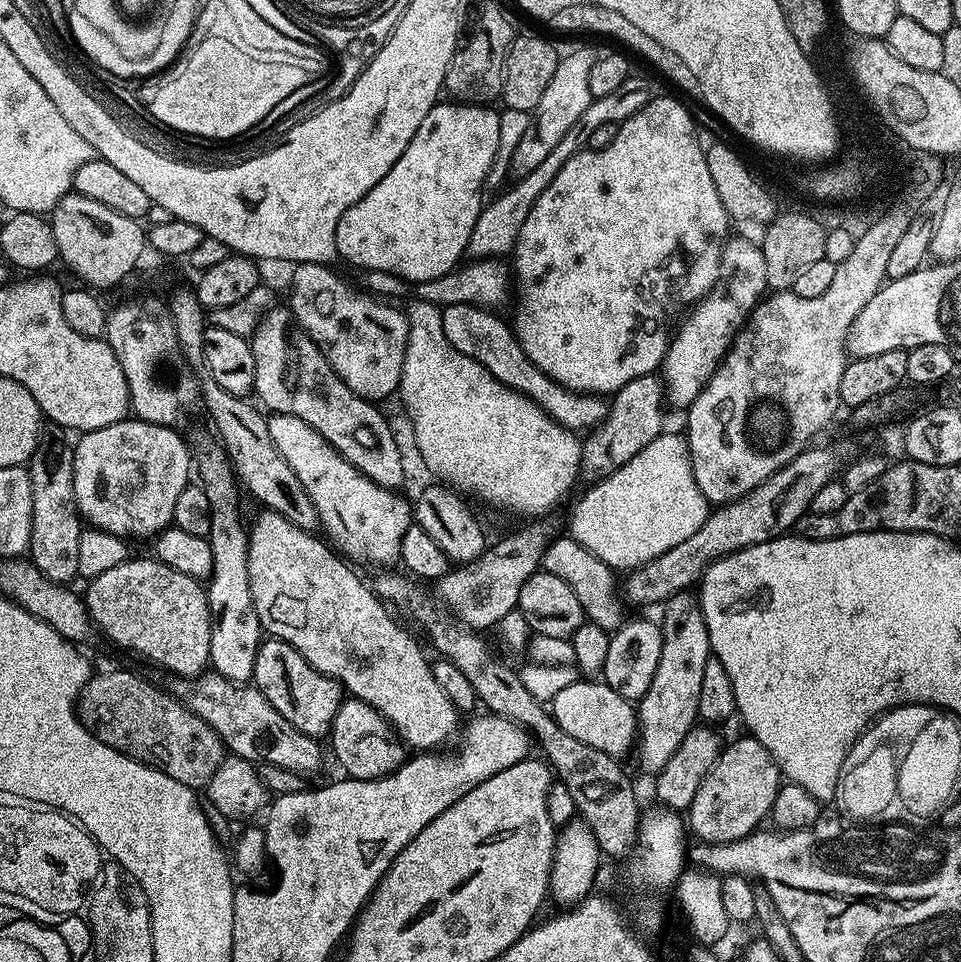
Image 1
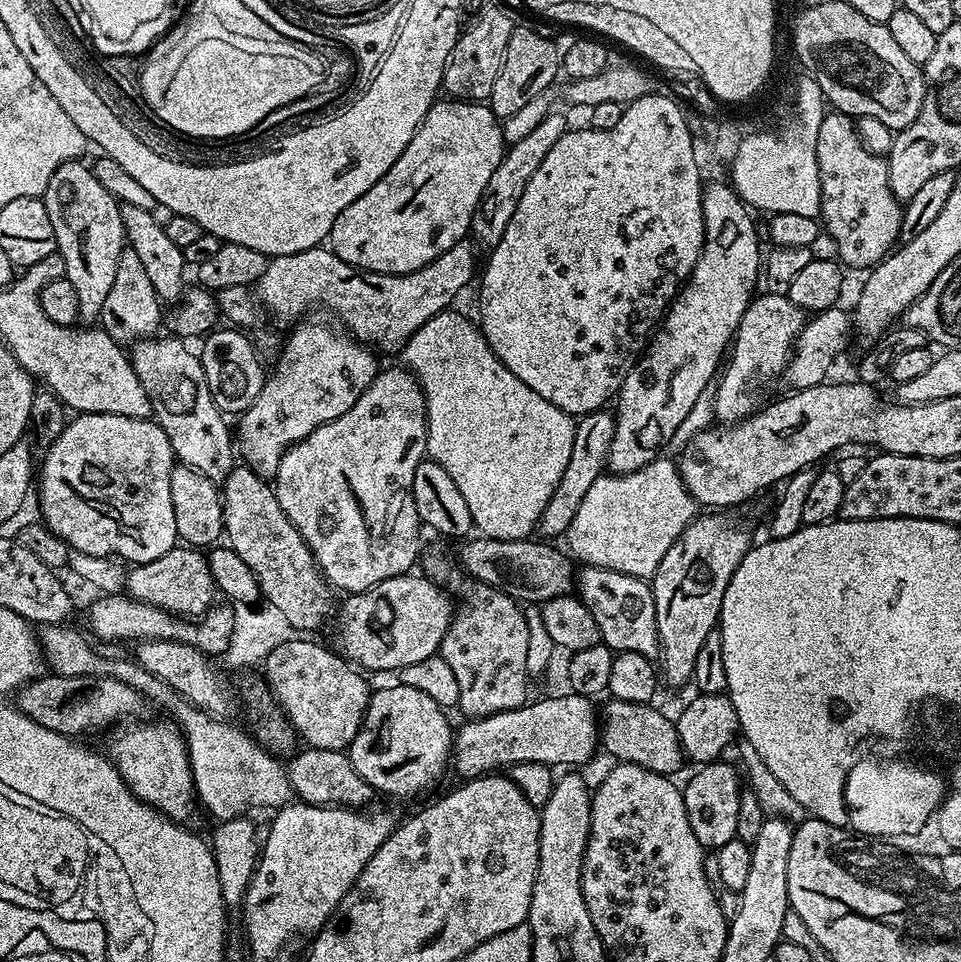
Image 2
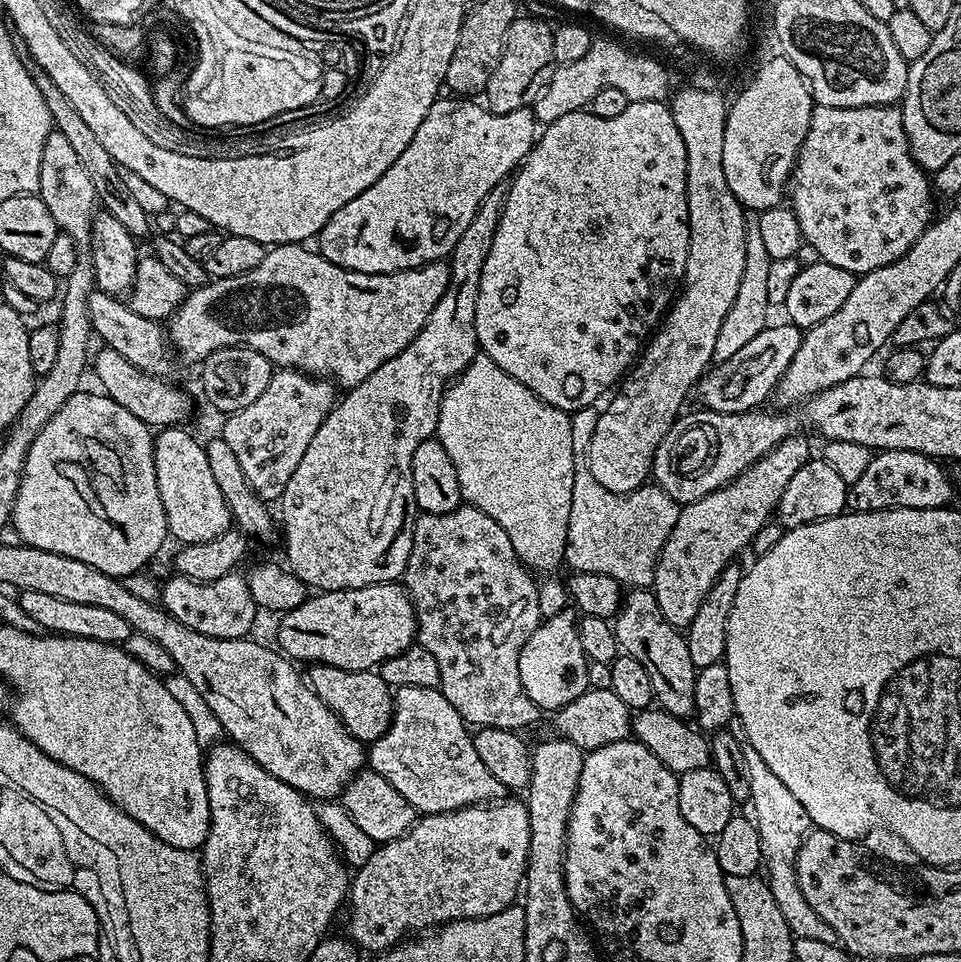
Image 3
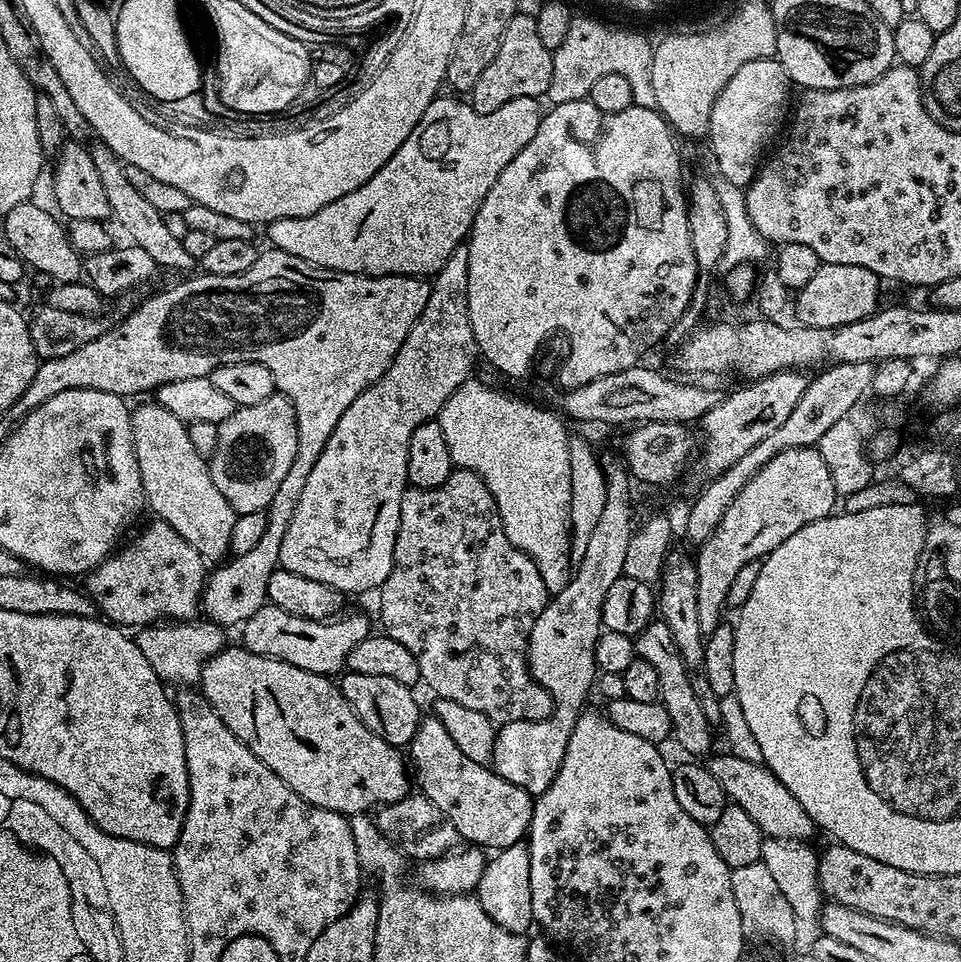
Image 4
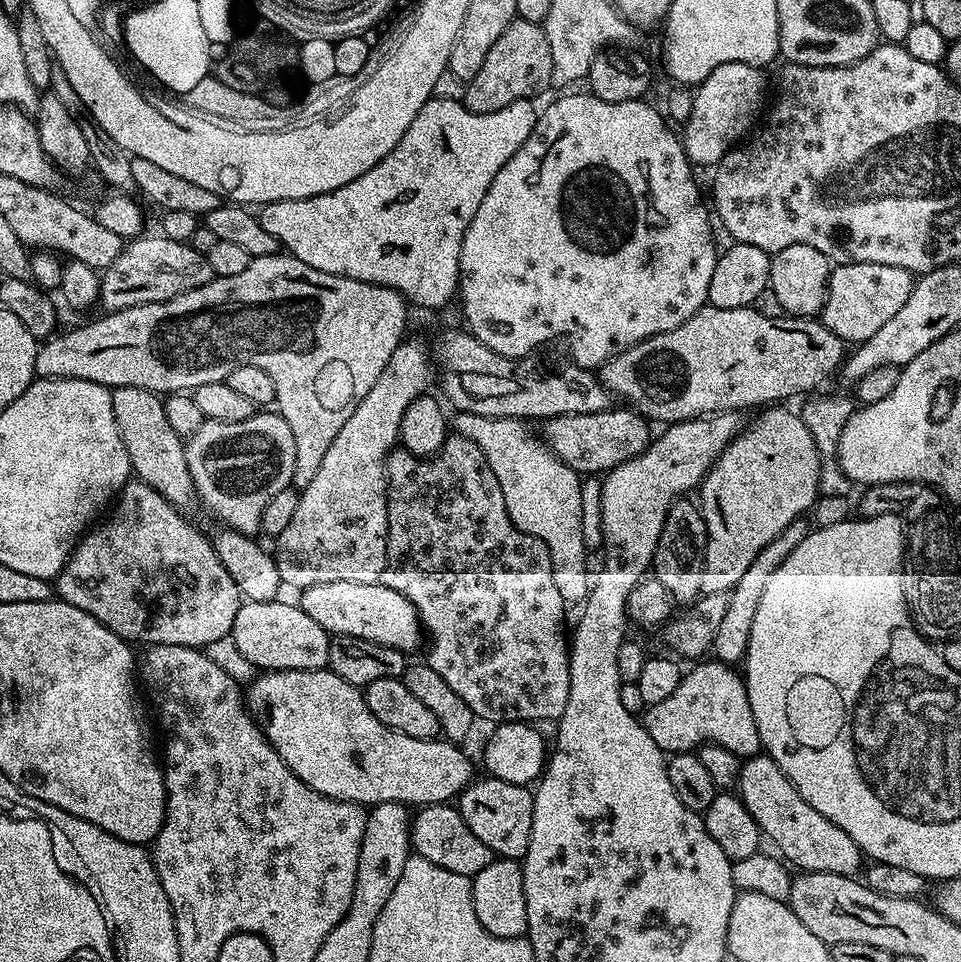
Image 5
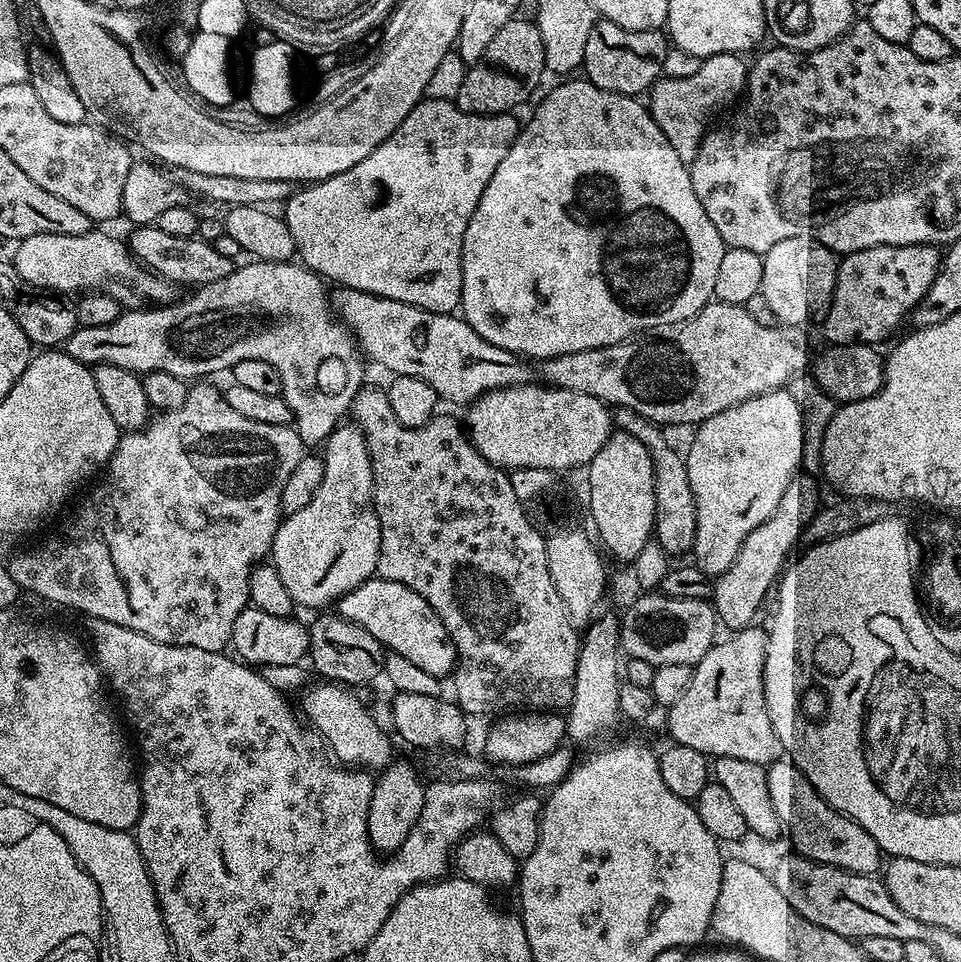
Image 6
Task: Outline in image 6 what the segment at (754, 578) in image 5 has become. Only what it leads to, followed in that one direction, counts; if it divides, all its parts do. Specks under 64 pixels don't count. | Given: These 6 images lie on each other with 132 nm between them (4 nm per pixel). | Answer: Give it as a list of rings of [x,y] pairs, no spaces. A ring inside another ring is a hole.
[[[798,474],[786,486],[786,494],[782,494],[782,502],[778,502],[778,510],[762,526],[750,530],[746,542],[738,550],[738,558],[721,576],[715,577],[714,591],[711,603],[719,623],[728,627],[728,630],[739,630],[749,627],[756,616],[756,611],[764,604],[764,599],[773,591],[774,585],[779,581],[785,571],[788,554],[792,546],[801,541],[804,530],[807,528],[816,513],[822,507],[820,488],[816,485],[817,477],[809,474]]]

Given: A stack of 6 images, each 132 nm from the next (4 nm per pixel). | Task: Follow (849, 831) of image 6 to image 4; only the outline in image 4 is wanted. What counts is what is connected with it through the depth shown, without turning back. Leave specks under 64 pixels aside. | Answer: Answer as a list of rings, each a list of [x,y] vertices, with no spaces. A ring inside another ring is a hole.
[[[712,754],[707,757],[706,766],[714,778],[722,786],[725,796],[731,803],[742,806],[754,822],[758,822],[761,832],[765,837],[774,839],[790,839],[798,841],[811,841],[811,836],[818,832],[816,823],[806,814],[802,802],[782,786],[782,782],[769,770],[767,766],[758,761],[746,761],[731,754],[716,756]]]

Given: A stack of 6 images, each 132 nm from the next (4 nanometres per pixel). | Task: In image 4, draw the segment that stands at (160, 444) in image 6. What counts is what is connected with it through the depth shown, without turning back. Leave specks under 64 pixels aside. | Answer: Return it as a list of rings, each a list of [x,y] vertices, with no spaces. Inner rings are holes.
[[[273,394],[266,402],[258,402],[258,406],[237,407],[230,418],[226,418],[218,426],[218,442],[216,449],[208,460],[210,478],[218,490],[222,490],[222,498],[230,502],[230,506],[238,514],[263,512],[268,507],[270,498],[274,498],[282,478],[294,466],[294,454],[298,450],[298,426],[292,404],[286,397]],[[159,518],[153,519],[153,524],[148,524],[128,545],[125,543],[123,546],[117,547],[113,551],[111,556],[100,563],[97,568],[92,569],[91,572],[87,573],[86,580],[88,580],[88,588],[86,587],[87,595],[92,597],[92,603],[96,605],[97,609],[111,623],[117,626],[123,626],[128,630],[139,630],[141,628],[147,628],[153,624],[159,624],[161,622],[175,622],[177,620],[190,620],[193,619],[201,611],[202,608],[202,597],[204,594],[204,585],[206,583],[206,561],[203,556],[198,554],[198,550],[194,550],[194,546],[190,546],[190,542],[186,542],[186,538],[182,538],[177,532],[170,527],[165,520]]]

